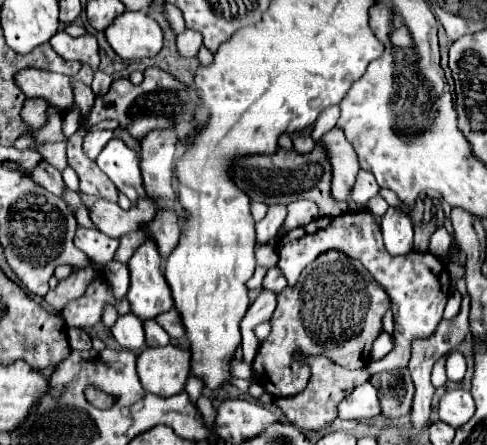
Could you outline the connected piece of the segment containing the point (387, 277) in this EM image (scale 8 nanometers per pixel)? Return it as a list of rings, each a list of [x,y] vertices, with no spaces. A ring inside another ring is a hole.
[[[367,210],[345,212],[335,218],[327,218],[327,216],[317,218],[309,226],[303,226],[295,232],[293,230],[287,232],[277,244],[277,254],[279,254],[277,266],[301,266],[303,270],[307,264],[311,264],[311,260],[315,260],[325,250],[343,250],[347,256],[361,260],[363,266],[375,278],[375,282],[381,284],[391,298],[391,312],[395,316],[397,344],[394,344],[393,350],[387,356],[369,364],[369,374],[408,366],[411,340],[415,336],[429,336],[431,332],[435,332],[437,324],[441,322],[443,308],[448,300],[447,268],[439,262],[437,256],[429,252],[413,250],[403,256],[391,256],[383,246],[379,222]],[[443,276],[445,276],[445,284],[441,282]]]

